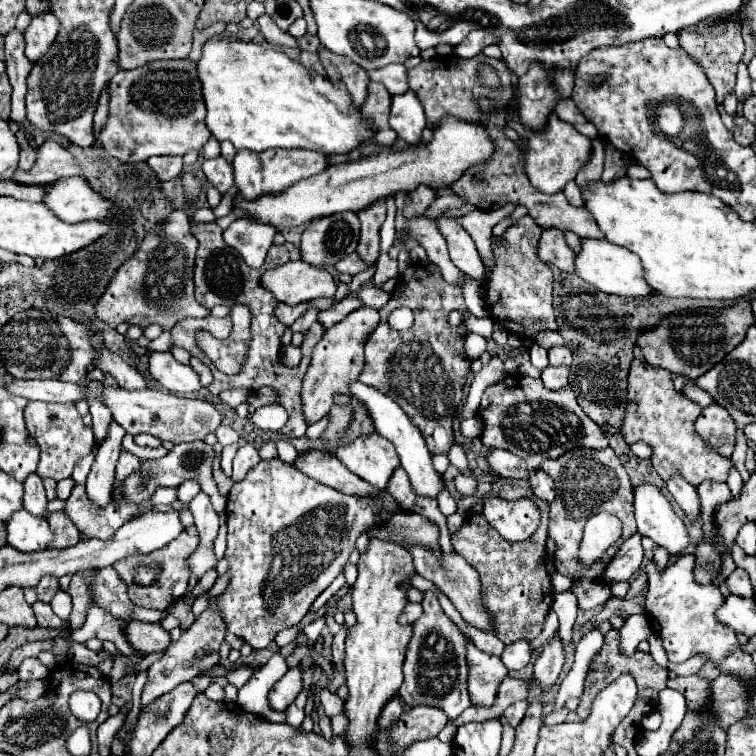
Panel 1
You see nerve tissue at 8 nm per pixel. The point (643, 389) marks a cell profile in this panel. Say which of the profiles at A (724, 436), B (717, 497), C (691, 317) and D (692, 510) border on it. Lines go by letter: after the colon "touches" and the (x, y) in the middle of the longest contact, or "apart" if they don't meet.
A: touches (705, 438)
B: touches (711, 480)
C: touches (660, 367)
D: touches (682, 477)

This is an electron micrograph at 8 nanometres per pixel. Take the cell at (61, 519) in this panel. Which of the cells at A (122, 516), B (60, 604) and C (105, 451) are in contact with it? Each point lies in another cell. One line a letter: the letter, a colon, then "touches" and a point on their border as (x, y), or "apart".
A: touches (73, 522)
B: apart
C: apart

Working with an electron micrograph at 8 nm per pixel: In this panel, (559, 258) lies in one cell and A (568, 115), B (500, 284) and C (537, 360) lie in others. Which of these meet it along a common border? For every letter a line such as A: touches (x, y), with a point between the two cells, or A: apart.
A: apart
B: touches (536, 252)
C: apart

